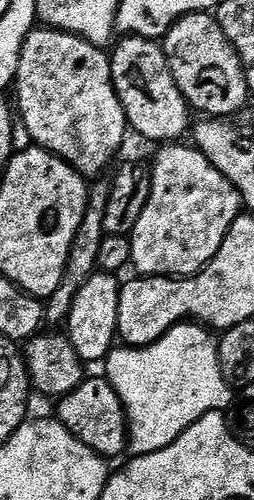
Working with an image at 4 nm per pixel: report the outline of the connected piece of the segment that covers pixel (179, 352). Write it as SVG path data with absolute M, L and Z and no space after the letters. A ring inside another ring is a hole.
M186 321L176 323L162 339L156 339L149 347L122 346L109 352L103 363L103 375L109 380L125 407L125 418L129 424L127 451L130 456L167 449L167 445L174 443L188 427L195 425L195 421L199 421L207 413L228 412L234 401L235 391L229 380L223 377L217 352L218 340L212 337L214 338L204 326Z

